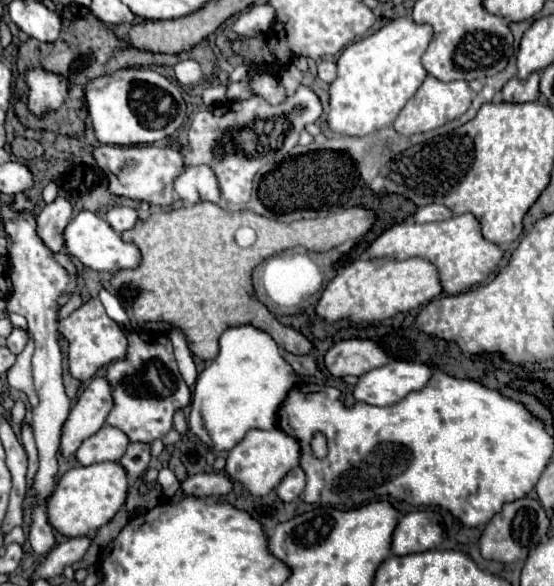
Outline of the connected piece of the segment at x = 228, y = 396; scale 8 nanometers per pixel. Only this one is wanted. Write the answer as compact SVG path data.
M251 324L229 328L219 338L219 356L197 378L197 384L193 390L191 414L189 414L191 432L199 436L215 452L227 452L243 438L243 428L245 432L251 428L263 428L263 430L273 428L277 422L275 412L283 404L287 392L297 382L301 382L299 374L295 374L291 364L283 358L281 346L271 338L269 332L255 328Z

